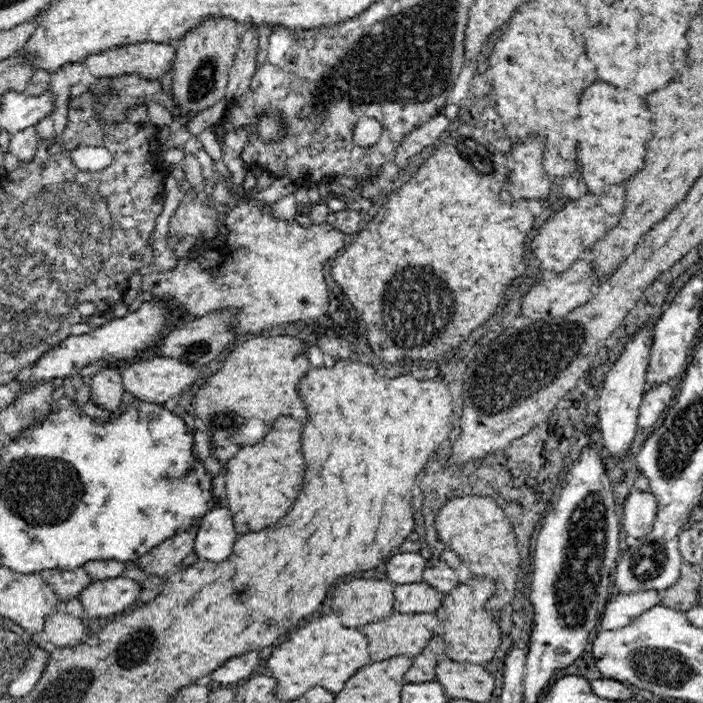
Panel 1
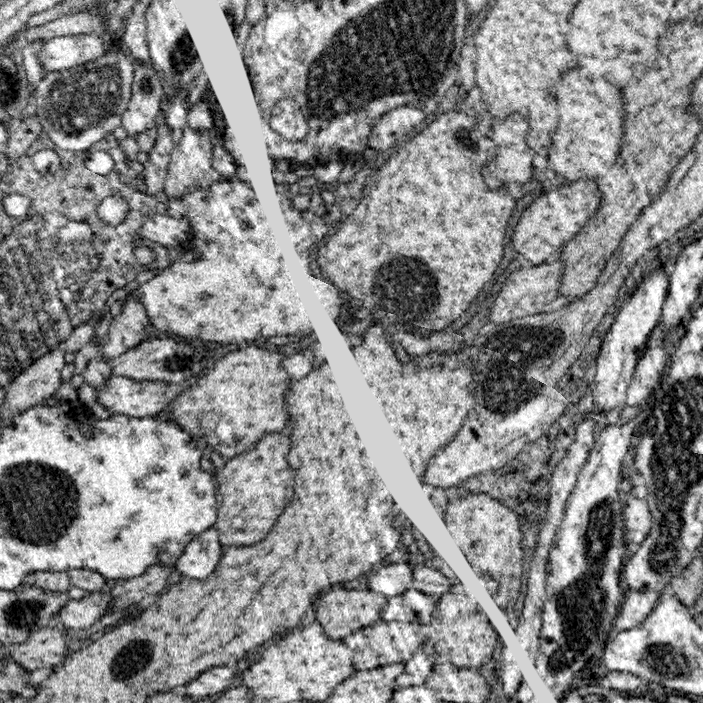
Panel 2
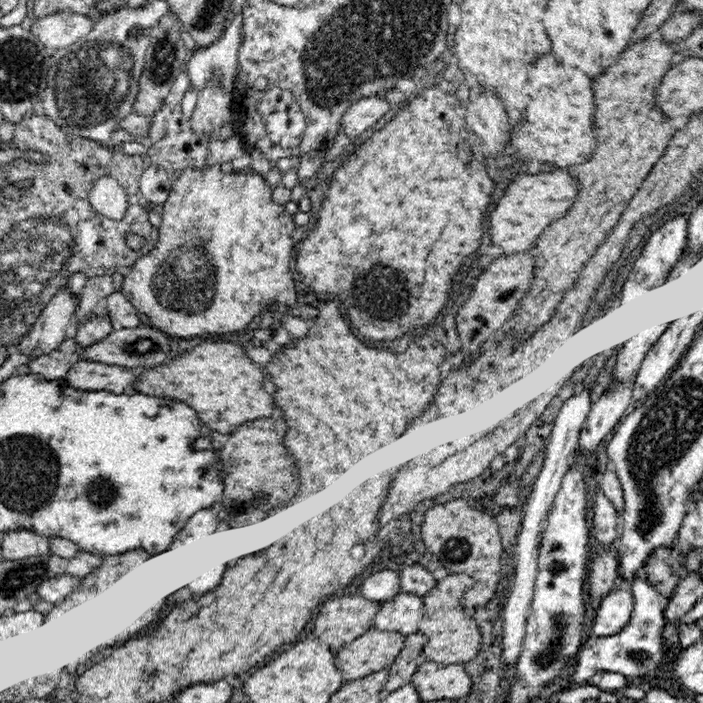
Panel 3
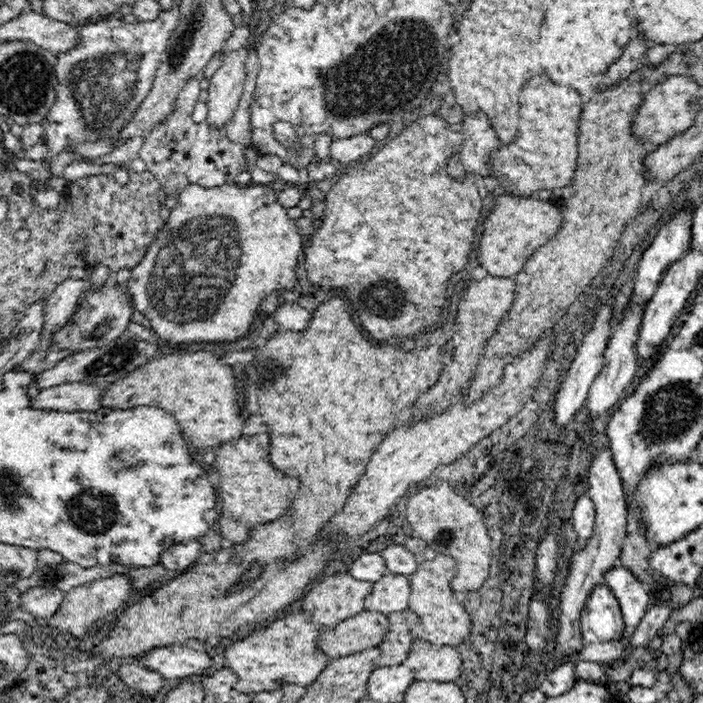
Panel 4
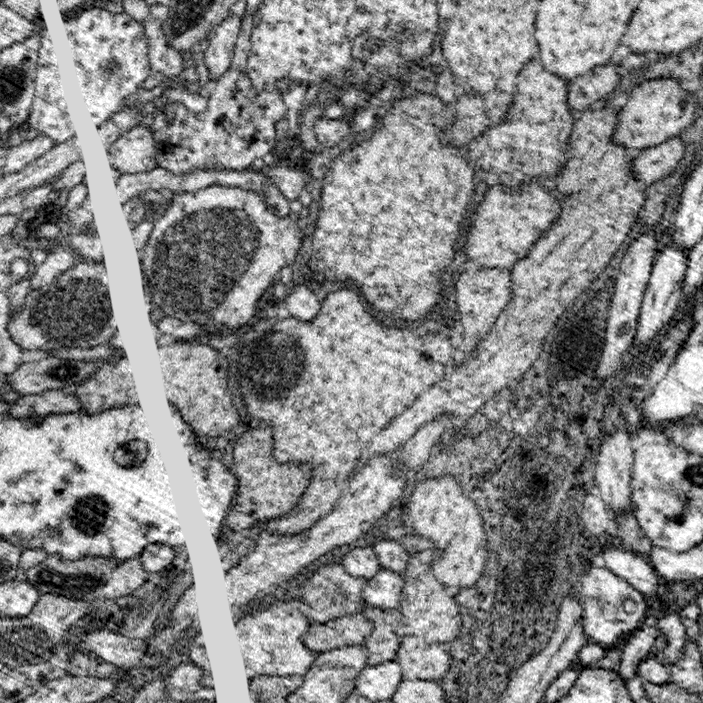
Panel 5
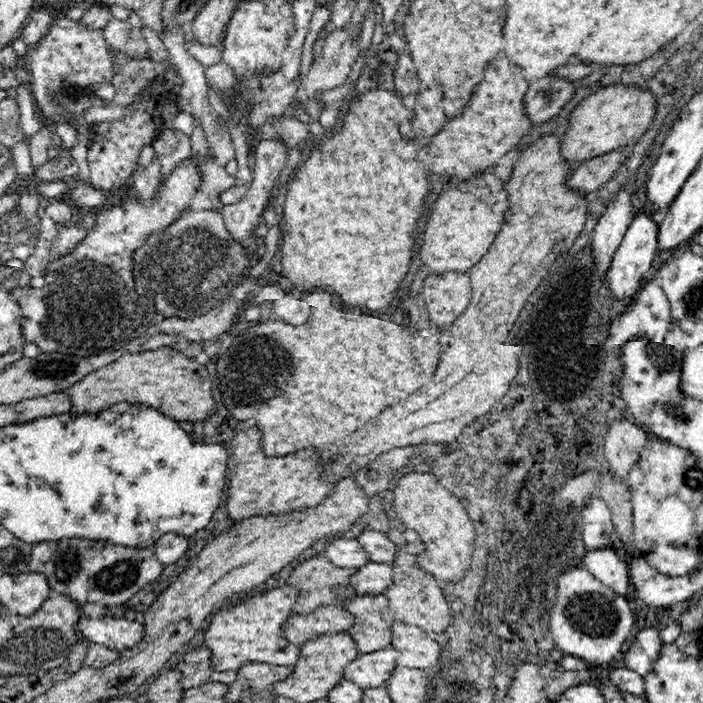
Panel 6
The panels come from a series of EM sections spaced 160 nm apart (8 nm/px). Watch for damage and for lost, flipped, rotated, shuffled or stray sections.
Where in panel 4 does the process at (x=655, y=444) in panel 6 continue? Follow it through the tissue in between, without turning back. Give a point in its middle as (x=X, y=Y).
(x=672, y=499)

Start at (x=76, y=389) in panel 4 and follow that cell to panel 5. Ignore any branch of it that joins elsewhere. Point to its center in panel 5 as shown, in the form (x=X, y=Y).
(x=52, y=402)

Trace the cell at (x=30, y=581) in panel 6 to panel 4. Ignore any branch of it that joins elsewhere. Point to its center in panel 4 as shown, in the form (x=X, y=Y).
(x=43, y=603)

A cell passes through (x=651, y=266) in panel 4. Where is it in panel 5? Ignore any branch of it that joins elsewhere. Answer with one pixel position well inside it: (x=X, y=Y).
(x=702, y=200)

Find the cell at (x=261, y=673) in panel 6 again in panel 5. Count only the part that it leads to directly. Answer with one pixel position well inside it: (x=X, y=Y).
(x=274, y=691)

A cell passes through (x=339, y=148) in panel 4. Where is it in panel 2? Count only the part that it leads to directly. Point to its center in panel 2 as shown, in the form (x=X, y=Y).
(x=394, y=127)

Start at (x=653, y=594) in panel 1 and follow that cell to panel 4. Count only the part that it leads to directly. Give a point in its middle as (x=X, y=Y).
(x=603, y=621)

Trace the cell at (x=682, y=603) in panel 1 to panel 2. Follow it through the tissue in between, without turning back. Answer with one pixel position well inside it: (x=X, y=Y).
(x=688, y=587)

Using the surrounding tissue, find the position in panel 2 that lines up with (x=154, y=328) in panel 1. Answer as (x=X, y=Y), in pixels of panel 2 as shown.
(x=155, y=338)

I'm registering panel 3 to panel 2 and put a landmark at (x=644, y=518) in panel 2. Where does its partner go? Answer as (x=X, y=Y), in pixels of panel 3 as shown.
(x=626, y=515)

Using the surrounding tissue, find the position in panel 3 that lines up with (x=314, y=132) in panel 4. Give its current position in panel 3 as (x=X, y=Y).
(x=303, y=102)

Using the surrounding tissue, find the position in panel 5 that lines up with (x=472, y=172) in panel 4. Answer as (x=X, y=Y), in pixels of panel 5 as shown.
(x=483, y=163)

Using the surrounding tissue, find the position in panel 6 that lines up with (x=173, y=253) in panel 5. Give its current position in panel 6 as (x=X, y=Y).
(x=154, y=260)

